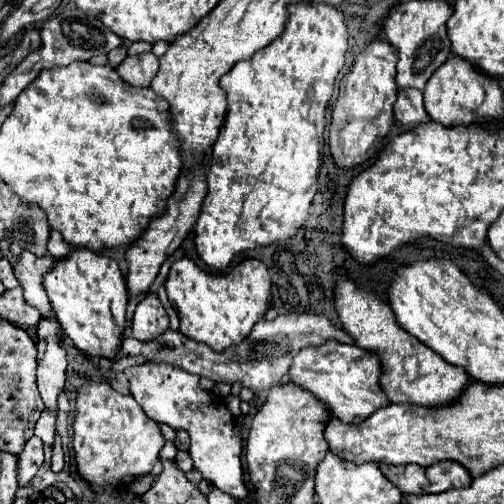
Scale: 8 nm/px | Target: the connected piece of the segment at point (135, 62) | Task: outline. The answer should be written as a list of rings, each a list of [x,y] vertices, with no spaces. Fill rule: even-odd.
[[[148,52],[148,54],[138,54],[138,56],[128,56],[124,62],[116,68],[120,78],[132,86],[150,86],[152,78],[158,72],[158,58]]]

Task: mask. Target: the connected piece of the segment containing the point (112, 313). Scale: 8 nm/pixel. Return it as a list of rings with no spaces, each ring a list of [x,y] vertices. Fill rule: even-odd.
[[[72,250],[66,260],[58,260],[44,276],[44,290],[64,334],[78,350],[90,358],[98,356],[106,360],[114,360],[120,354],[120,342],[126,330],[128,292],[126,280],[112,258],[90,250]]]

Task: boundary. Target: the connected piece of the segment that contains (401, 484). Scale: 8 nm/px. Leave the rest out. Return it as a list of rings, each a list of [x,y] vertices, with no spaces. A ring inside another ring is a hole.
[[[378,464],[380,472],[396,484],[402,494],[422,494],[424,482],[428,482],[424,468],[418,464],[406,464],[406,466],[392,466],[392,464]]]

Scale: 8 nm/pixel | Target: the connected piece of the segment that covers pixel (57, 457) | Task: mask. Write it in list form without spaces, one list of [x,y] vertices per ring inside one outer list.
[[[56,433],[51,458],[51,470],[55,473],[58,473],[63,470],[64,466],[65,466],[65,459],[64,459],[64,452],[61,446],[61,438]]]

